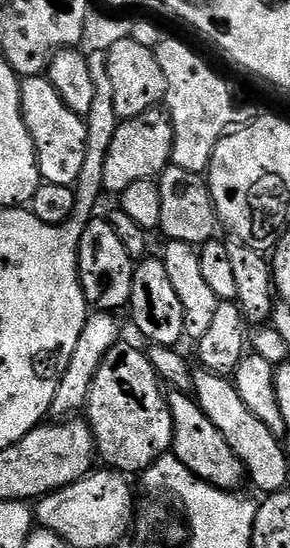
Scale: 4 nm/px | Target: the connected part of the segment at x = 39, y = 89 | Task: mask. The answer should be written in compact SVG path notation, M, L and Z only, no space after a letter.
M26 76L21 79L20 104L22 119L34 141L38 154L38 172L42 182L74 186L84 168L84 152L88 132L83 115L72 112L68 104L56 92L46 76Z

